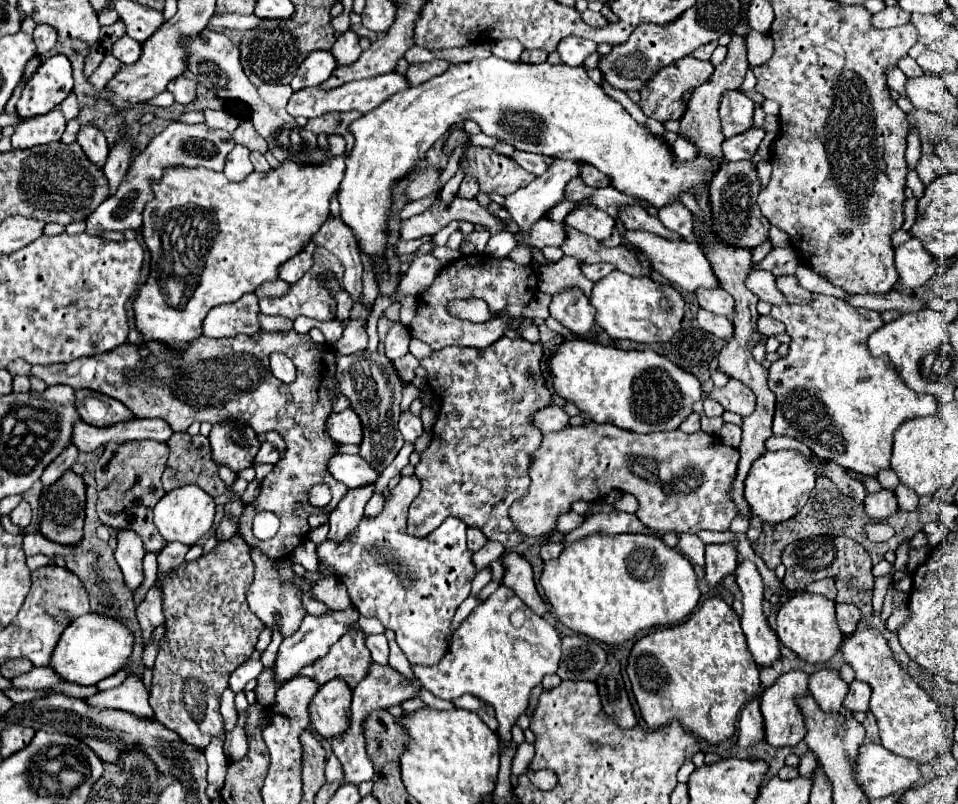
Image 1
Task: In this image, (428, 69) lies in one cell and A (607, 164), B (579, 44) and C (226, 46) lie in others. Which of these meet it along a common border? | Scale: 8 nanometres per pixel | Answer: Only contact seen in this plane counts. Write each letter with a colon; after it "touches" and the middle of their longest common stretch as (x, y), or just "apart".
A: touches (430, 78)
B: apart
C: apart

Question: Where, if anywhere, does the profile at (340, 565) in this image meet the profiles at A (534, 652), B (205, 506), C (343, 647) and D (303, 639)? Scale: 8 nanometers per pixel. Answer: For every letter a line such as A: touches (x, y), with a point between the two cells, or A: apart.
A: touches (434, 664)
B: apart
C: apart
D: touches (355, 608)

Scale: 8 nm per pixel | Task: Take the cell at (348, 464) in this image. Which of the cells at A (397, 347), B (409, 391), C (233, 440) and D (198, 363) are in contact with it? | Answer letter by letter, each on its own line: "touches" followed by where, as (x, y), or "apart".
A: apart
B: apart
C: apart
D: touches (331, 475)

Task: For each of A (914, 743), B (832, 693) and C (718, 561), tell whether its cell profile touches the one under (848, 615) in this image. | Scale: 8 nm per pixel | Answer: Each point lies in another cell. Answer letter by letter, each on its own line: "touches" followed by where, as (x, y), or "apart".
A: touches (853, 633)
B: apart
C: apart

